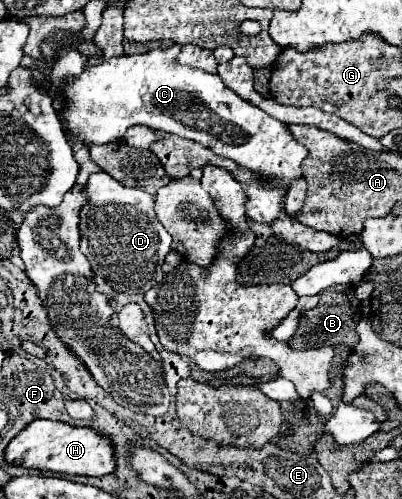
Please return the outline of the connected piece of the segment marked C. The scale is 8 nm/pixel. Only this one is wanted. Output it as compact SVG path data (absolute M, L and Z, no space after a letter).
M175 44L167 50L151 50L139 56L119 56L85 70L77 78L69 78L65 86L65 104L63 104L63 116L67 128L73 132L77 142L85 142L85 144L109 144L113 140L121 140L127 128L133 124L145 124L199 142L201 146L211 148L217 156L229 158L239 166L247 168L249 172L255 172L257 176L265 178L265 182L261 184L259 182L243 184L247 196L245 210L247 210L247 218L255 222L261 224L275 222L285 212L285 198L291 184L303 176L301 162L307 156L307 148L293 138L289 124L269 116L259 106L245 102L239 94L229 90L217 74L213 76L199 68L177 64L175 58L179 52L179 46Z

